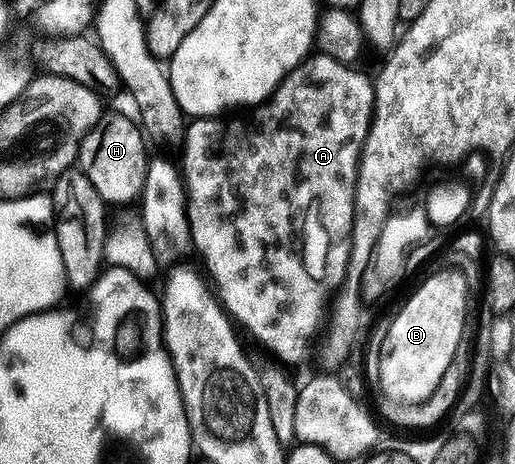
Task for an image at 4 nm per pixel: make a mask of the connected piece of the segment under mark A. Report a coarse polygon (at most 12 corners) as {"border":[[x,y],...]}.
{"border":[[315,52],[186,123],[223,309],[301,353],[347,274],[375,87]]}

